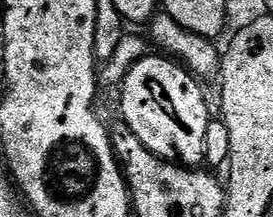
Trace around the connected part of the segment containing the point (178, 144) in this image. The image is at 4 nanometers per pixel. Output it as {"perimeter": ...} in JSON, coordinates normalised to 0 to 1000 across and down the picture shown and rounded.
{"perimeter":[[[553,244],[502,281],[447,373],[443,544],[586,733],[681,774],[725,774],[747,747],[751,594],[766,594],[780,544],[777,516],[758,516],[740,392],[685,309],[637,267]]]}

